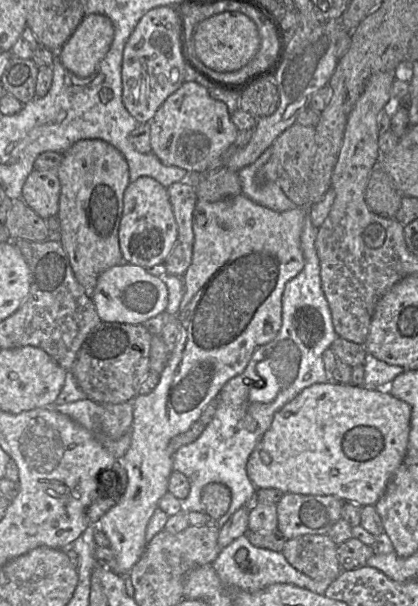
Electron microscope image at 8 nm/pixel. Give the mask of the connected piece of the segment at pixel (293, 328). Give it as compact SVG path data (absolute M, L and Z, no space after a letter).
M308 208L301 234L304 267L285 285L282 295L282 326L277 336L271 342L259 346L245 370L222 387L217 395L216 412L211 422L195 441L181 446L173 456L173 470L183 473L190 485L189 494L182 501L184 510L203 512L202 489L209 483L222 483L229 488L231 503L227 512L216 522L211 522L218 527L224 525L239 508L252 505L254 502L257 488L247 476L246 464L250 453L270 427L275 413L305 388L313 384L328 382L331 379L331 373L325 370L323 352L331 347L338 335L335 332L331 310L322 289L320 262L315 248L318 229L312 224Z

